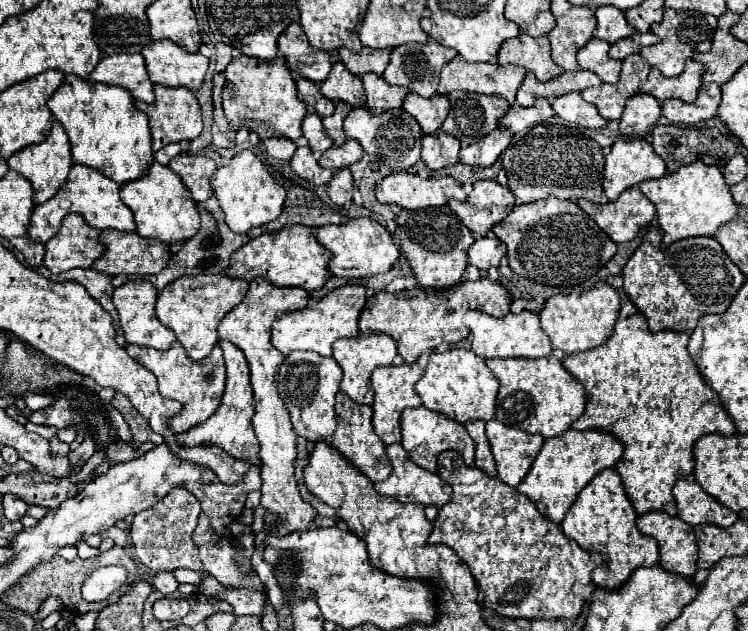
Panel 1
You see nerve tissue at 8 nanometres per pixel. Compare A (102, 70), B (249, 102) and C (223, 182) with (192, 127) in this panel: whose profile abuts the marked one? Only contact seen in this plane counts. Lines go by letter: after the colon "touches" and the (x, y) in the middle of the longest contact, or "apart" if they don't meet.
A: touches (147, 102)
B: apart
C: apart

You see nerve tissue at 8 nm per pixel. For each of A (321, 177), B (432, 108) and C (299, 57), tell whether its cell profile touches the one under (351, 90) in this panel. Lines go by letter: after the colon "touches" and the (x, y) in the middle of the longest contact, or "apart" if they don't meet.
A: apart
B: apart
C: touches (327, 76)

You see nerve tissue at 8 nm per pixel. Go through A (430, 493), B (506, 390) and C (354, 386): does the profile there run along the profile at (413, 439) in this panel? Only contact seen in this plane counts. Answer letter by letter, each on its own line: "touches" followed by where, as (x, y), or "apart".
A: touches (414, 461)
B: apart
C: apart

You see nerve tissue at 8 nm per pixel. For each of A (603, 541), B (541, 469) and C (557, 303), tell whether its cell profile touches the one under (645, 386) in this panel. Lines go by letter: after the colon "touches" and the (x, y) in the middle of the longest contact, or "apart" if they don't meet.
A: touches (625, 492)
B: touches (606, 432)
C: touches (595, 346)

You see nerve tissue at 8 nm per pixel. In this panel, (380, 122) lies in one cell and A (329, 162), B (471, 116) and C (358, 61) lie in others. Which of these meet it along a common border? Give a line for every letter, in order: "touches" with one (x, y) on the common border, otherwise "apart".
A: touches (357, 143)
B: apart
C: apart

